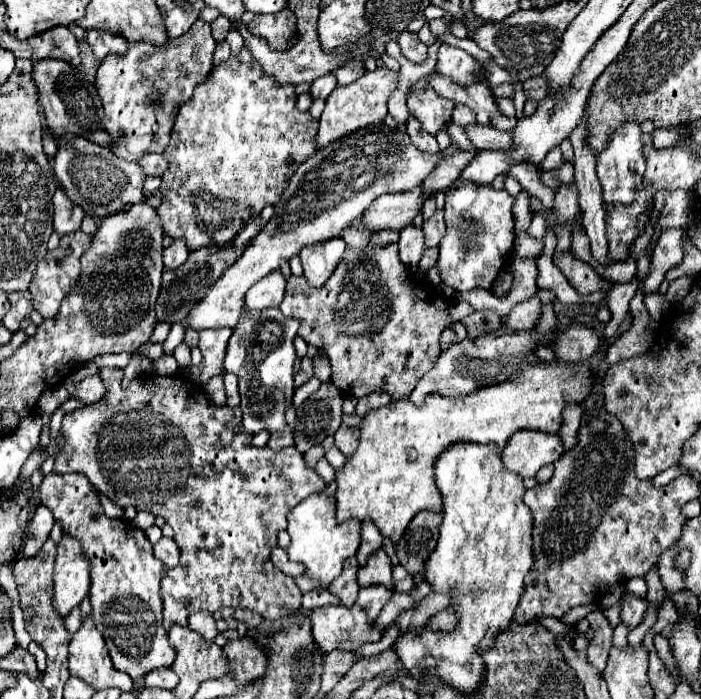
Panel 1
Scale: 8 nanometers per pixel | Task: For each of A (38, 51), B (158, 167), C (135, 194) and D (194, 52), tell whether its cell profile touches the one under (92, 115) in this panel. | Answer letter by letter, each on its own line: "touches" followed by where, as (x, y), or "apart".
A: touches (57, 58)
B: apart
C: touches (70, 133)
D: touches (101, 102)

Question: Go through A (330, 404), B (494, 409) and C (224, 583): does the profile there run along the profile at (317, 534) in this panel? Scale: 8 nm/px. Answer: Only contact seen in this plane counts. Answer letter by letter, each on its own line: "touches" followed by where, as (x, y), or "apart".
A: apart
B: touches (336, 514)
C: touches (298, 504)

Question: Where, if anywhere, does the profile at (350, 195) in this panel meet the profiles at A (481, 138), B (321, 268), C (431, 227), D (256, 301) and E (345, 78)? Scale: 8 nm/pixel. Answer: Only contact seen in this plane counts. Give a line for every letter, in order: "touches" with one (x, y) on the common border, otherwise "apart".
A: apart
B: touches (317, 242)
C: apart
D: touches (256, 282)
E: apart

